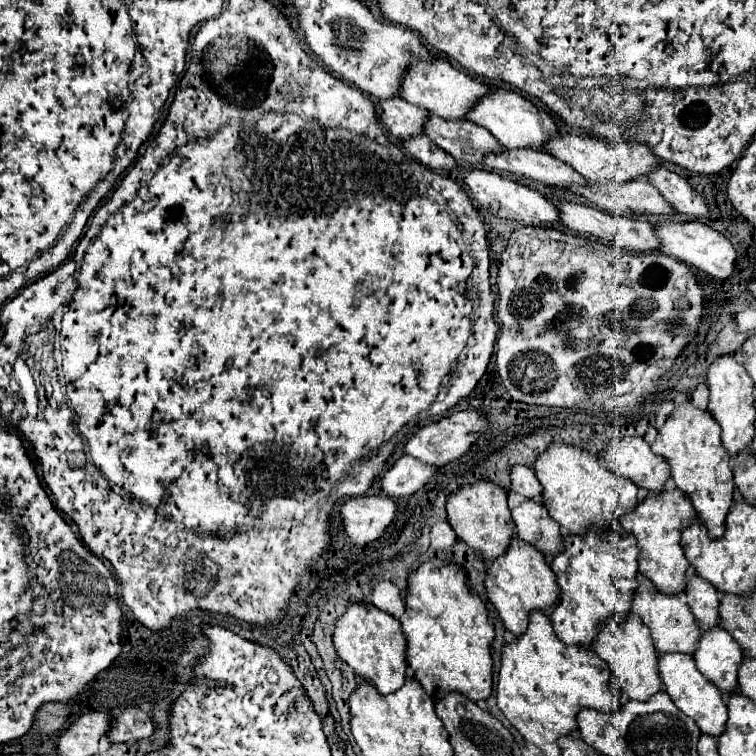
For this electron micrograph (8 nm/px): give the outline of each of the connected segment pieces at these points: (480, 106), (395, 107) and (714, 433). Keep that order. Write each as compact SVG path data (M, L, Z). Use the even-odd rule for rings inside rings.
M490 88L490 92L486 96L482 96L480 100L476 100L470 106L470 112L466 112L466 118L488 128L496 136L496 140L500 140L500 144L506 148L528 146L534 150L542 150L542 142L552 138L558 130L552 116L546 110L532 104L520 92L506 90L506 88Z
M384 98L380 104L380 120L384 128L396 138L410 138L414 134L422 134L422 124L426 122L426 110L408 104L402 98Z
M692 398L676 404L666 422L658 428L656 440L650 446L656 454L662 454L668 460L670 476L674 484L692 500L698 518L708 526L712 536L722 536L726 512L732 504L734 480L730 468L730 456L720 440L720 428L710 412L694 406Z

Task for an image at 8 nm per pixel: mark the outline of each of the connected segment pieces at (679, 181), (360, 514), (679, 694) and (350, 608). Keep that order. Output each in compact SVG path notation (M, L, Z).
M656 166L654 170L648 172L646 178L658 192L662 192L664 200L670 202L678 212L688 214L696 220L708 216L706 202L702 200L700 194L696 194L690 188L690 184L682 176L666 170L664 166Z
M386 496L348 498L340 508L346 540L352 544L368 544L376 540L392 522L394 510L394 502Z
M668 652L668 654L658 654L658 674L662 678L662 684L666 692L670 694L672 702L686 714L690 716L698 728L704 734L718 736L724 730L726 724L726 702L722 700L722 692L718 690L716 684L712 684L698 668L694 662L694 656L682 654L682 652Z
M356 602L348 604L346 612L338 616L334 626L334 646L338 656L364 680L370 680L378 692L390 694L404 684L408 664L406 664L406 640L400 628L400 620L392 614L380 610L374 604Z

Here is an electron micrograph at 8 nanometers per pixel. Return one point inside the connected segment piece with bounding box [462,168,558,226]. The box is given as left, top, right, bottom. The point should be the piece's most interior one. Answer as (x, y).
(507, 199)

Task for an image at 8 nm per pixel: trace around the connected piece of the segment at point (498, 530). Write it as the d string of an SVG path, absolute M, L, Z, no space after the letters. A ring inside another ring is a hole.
M476 480L472 484L460 486L448 496L446 512L450 526L454 528L458 538L464 540L470 548L480 550L484 560L494 560L496 556L500 556L514 536L514 520L508 508L506 492L492 480Z

